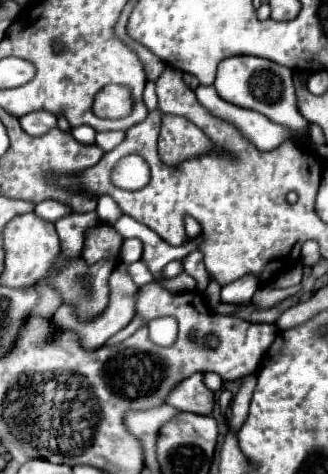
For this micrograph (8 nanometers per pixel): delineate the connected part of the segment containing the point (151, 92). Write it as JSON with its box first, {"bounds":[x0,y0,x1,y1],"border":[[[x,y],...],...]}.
{"bounds":[143,82,157,109],"border":[[[147,82],[144,88],[143,100],[148,109],[157,108],[157,96],[155,96],[155,82]]]}

